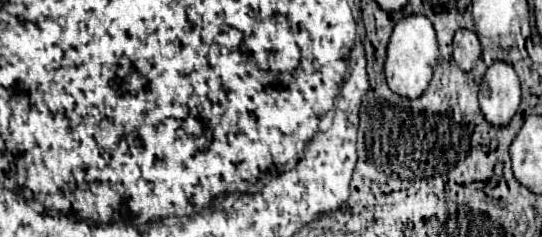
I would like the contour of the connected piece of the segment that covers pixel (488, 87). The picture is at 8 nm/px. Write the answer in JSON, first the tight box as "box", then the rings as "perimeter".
{"box":[478,61,520,127],"perimeter":[[[494,61],[482,79],[478,101],[484,119],[492,127],[506,127],[520,105],[520,81],[516,71],[504,61]]]}

